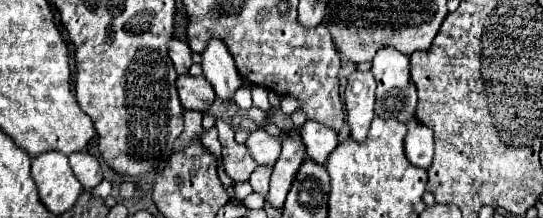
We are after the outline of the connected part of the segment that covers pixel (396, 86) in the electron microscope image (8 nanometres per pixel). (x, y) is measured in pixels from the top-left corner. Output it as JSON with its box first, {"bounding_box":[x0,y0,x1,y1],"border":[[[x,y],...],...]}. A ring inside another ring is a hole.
{"bounding_box":[372,46,416,122],"border":[[[382,46],[374,60],[372,60],[372,74],[376,78],[376,104],[374,104],[374,112],[380,118],[396,118],[400,122],[408,122],[414,118],[414,110],[416,110],[416,86],[410,78],[410,60],[406,54],[398,52],[396,48],[390,46]]]}

